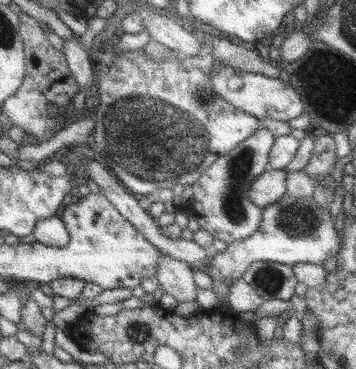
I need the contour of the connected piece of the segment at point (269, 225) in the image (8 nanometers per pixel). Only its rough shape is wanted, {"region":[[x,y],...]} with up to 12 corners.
{"region":[[282,199],[244,240],[211,251],[221,283],[254,262],[322,265],[340,248],[327,206]]}

